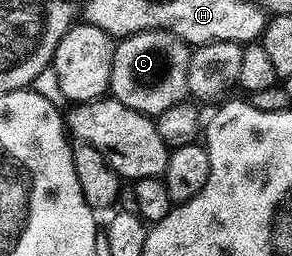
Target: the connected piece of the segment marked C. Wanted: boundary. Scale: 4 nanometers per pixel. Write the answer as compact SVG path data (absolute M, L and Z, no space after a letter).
M156 30L124 36L116 43L110 95L141 114L158 118L169 106L184 103L192 49L173 32Z

